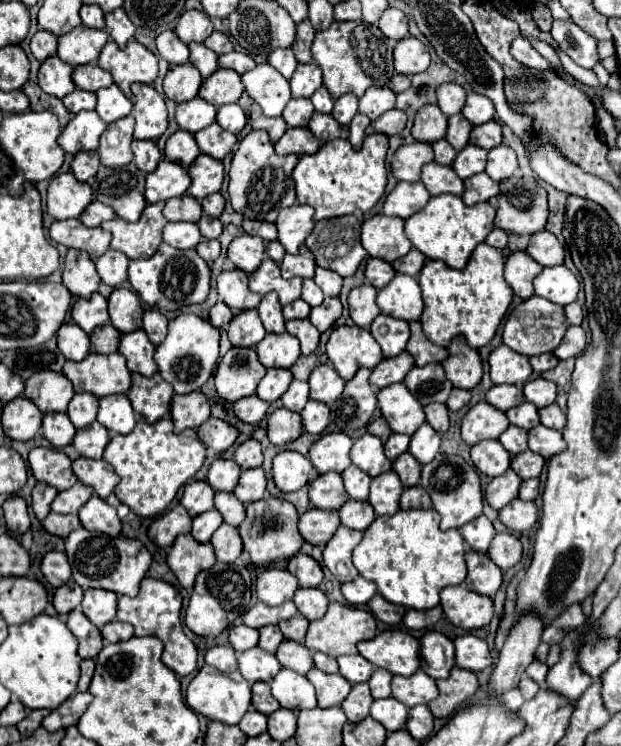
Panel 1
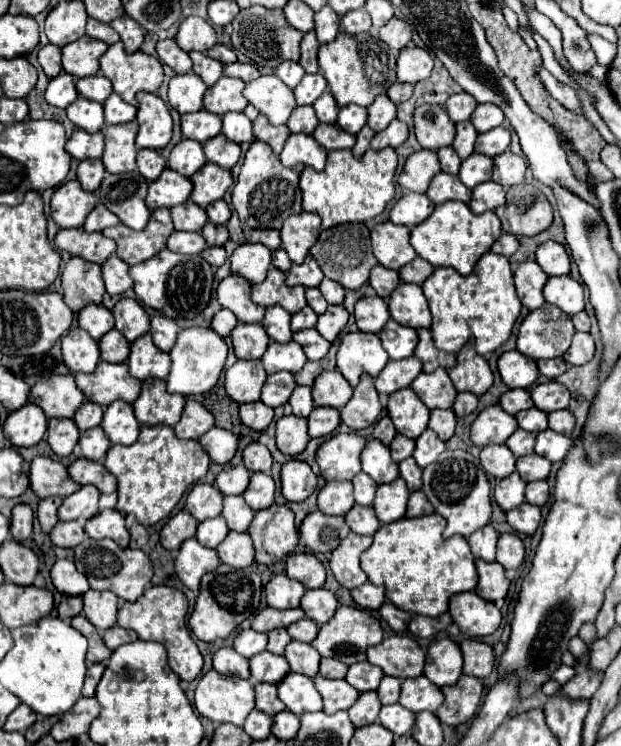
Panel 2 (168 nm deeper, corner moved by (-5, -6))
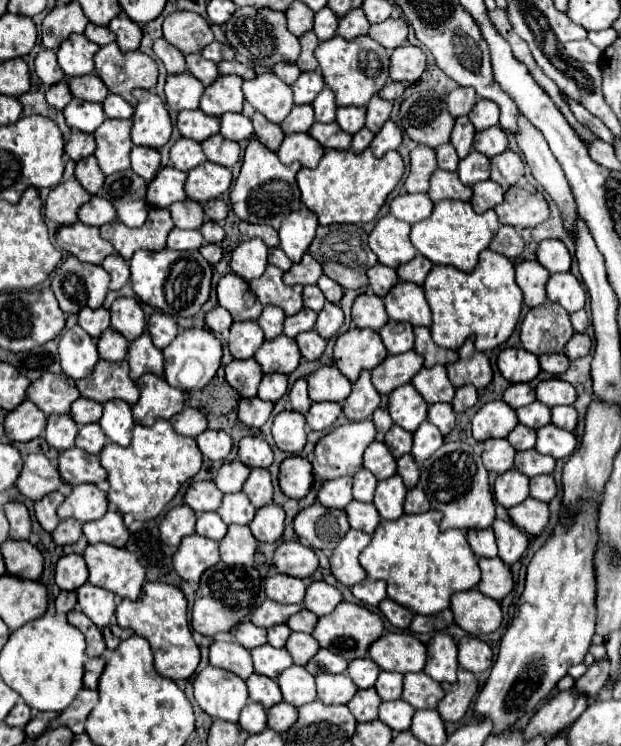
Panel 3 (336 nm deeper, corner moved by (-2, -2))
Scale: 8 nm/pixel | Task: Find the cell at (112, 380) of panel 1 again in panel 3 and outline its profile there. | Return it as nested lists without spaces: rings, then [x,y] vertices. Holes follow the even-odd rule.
[[[98,360],[94,372],[88,378],[78,380],[76,384],[84,398],[90,398],[102,404],[114,398],[120,398],[128,404],[136,404],[140,396],[136,384],[128,376],[126,360],[122,362]]]

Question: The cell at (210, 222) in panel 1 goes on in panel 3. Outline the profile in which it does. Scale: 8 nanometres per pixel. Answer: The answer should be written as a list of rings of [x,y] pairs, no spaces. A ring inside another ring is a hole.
[[[206,220],[206,222],[202,224],[200,232],[202,232],[204,240],[210,242],[210,244],[222,244],[222,240],[224,240],[224,228],[222,228],[220,224],[212,222],[212,220]]]

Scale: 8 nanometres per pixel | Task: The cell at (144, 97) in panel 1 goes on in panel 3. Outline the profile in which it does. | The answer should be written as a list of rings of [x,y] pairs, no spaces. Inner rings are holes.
[[[134,90],[134,98],[138,100],[134,112],[134,128],[132,142],[136,146],[162,148],[172,134],[172,122],[164,102],[150,90]]]

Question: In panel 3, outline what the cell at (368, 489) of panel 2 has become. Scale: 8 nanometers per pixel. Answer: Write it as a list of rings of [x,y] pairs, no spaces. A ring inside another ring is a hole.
[[[366,468],[354,474],[354,498],[360,502],[372,502],[376,490],[376,478]]]

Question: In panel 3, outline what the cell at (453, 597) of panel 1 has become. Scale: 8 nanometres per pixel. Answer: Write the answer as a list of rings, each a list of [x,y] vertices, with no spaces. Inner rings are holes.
[[[476,588],[454,594],[450,610],[454,612],[456,624],[474,636],[490,634],[502,624],[500,604]]]

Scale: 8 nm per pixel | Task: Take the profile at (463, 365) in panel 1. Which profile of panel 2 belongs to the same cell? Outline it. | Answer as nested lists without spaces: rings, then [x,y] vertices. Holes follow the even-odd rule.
[[[465,344],[457,354],[457,366],[447,370],[457,392],[471,392],[475,396],[485,394],[493,384],[493,372],[483,356],[479,356],[473,344]]]

